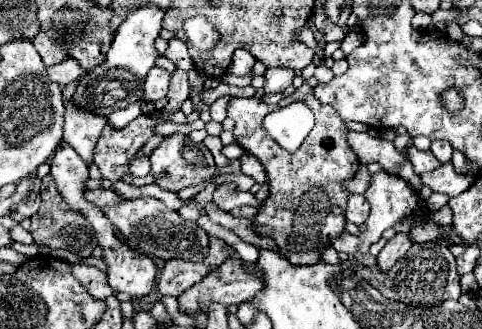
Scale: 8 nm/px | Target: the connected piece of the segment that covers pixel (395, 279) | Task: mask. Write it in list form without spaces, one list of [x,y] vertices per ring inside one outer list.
[[[423,242],[413,244],[409,248],[409,254],[399,258],[395,266],[389,272],[381,272],[379,266],[357,266],[355,262],[349,264],[349,268],[357,270],[367,282],[373,282],[373,286],[389,300],[397,300],[411,306],[437,306],[449,298],[457,300],[461,296],[461,284],[459,274],[455,270],[455,256],[449,252],[447,246],[441,246],[437,242]]]

